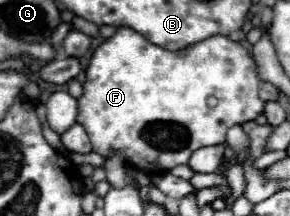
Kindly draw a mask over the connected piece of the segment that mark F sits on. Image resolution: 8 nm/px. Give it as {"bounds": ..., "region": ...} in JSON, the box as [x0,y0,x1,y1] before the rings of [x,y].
{"bounds":[77,26,265,174],"region":[[[121,26],[93,52],[83,88],[85,92],[79,98],[77,122],[89,134],[93,152],[107,156],[109,152],[117,150],[127,160],[127,166],[147,174],[187,164],[189,156],[203,146],[223,144],[225,132],[231,126],[243,124],[245,120],[255,120],[265,106],[265,102],[259,100],[261,78],[257,76],[253,56],[243,44],[221,34],[171,52],[151,44],[133,28]]]}

